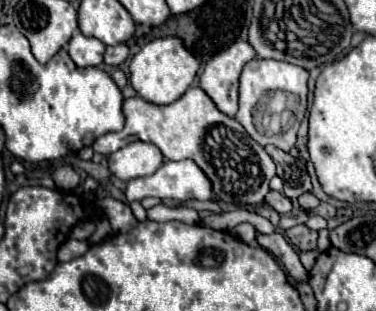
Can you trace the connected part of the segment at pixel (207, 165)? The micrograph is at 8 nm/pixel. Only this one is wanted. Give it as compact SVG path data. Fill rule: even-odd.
M190 87L178 101L170 105L152 105L140 97L132 97L126 99L124 107L124 129L98 137L92 145L96 153L108 156L128 145L132 139L152 141L170 161L192 159L210 179L216 199L234 203L238 207L264 205L264 195L270 191L270 179L276 175L270 155L244 131L234 117L224 115L200 87Z

